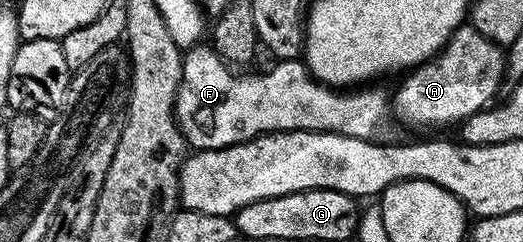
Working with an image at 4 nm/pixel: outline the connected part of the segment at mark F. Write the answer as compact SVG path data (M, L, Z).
M198 46L188 49L184 53L181 61L181 81L177 87L177 102L175 105L175 115L177 117L177 125L181 128L181 133L185 135L185 143L190 149L204 150L207 148L226 148L232 144L242 144L244 140L254 140L257 136L268 136L270 132L338 132L344 136L351 138L359 138L360 140L377 140L385 132L385 127L391 121L391 96L385 93L381 88L373 88L377 86L357 86L352 90L338 90L331 88L327 84L321 84L313 76L309 75L309 69L305 67L304 59L296 60L277 60L274 68L270 72L261 72L258 76L240 76L240 71L234 70L226 61L222 60L212 47Z

